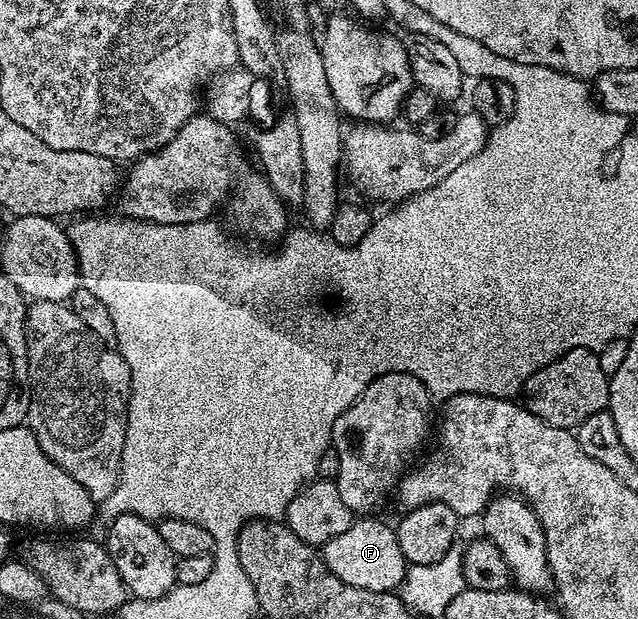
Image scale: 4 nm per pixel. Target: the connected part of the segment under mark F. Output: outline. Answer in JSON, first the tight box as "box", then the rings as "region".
{"box":[322,517,410,594],"region":[[[357,517],[350,528],[346,528],[346,532],[334,536],[334,540],[325,544],[322,557],[326,568],[330,568],[330,572],[342,580],[342,584],[350,584],[366,592],[390,594],[399,591],[410,564],[402,556],[402,548],[398,548],[395,529],[376,517]]]}

